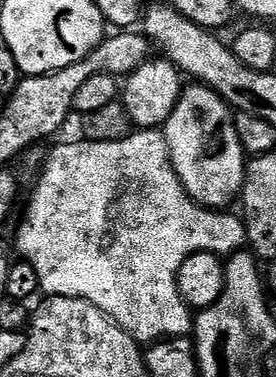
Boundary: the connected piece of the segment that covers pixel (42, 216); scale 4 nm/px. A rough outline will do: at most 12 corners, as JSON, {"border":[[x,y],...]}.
{"border":[[161,131],[57,145],[17,229],[41,293],[185,339],[178,277],[247,245]]}

